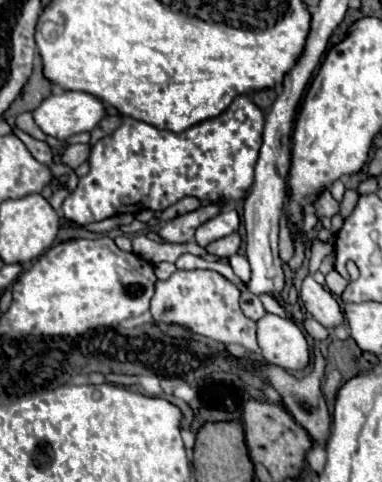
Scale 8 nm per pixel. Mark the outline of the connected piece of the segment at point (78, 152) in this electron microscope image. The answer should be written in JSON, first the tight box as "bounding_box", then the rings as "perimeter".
{"bounding_box":[61,144,89,170],"perimeter":[[[73,144],[65,150],[65,154],[61,154],[61,162],[75,170],[87,160],[87,156],[89,156],[89,146],[87,144]]]}

